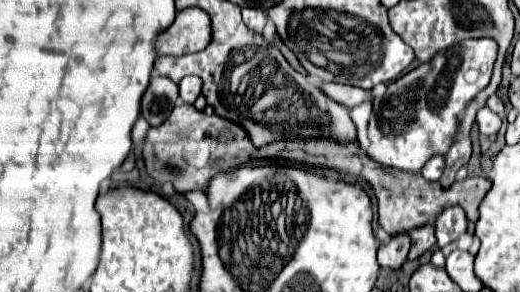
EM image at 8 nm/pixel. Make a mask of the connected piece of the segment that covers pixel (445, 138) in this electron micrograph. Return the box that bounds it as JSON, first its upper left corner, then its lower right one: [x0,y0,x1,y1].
[367,39,495,173]

